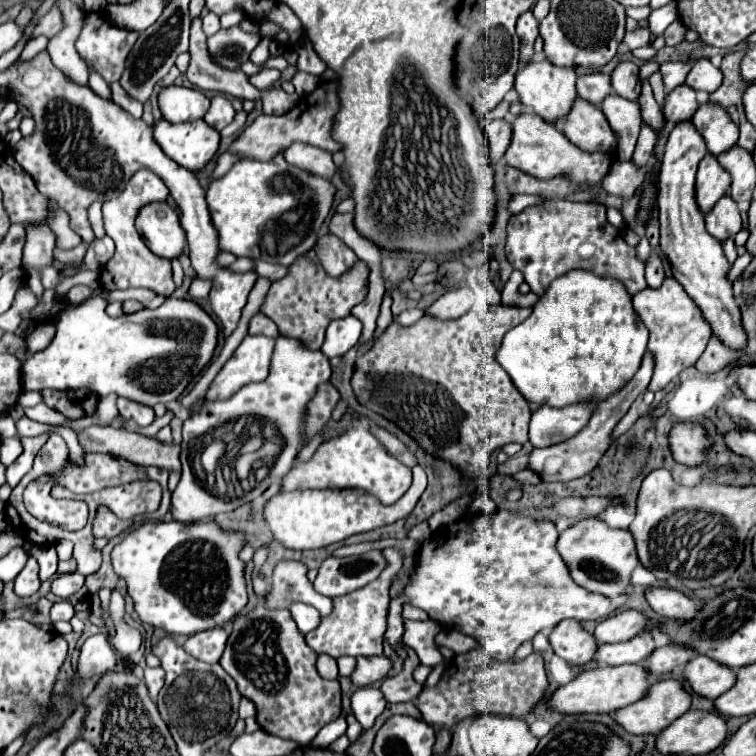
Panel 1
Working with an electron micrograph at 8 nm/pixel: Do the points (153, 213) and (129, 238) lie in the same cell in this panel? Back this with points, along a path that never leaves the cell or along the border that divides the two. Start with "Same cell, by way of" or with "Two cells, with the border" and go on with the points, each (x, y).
Two cells, with the border (166, 201), (149, 203), (142, 206), (136, 218), (136, 228), (145, 240), (146, 246), (154, 254), (171, 261)

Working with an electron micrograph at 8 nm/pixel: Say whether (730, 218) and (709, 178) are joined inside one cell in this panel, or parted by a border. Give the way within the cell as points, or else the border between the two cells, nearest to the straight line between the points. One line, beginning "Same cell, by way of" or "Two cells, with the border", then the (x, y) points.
Two cells, with the border (704, 216), (708, 215), (709, 211), (712, 211), (712, 208), (716, 206), (716, 204), (720, 201), (720, 198), (729, 195)

